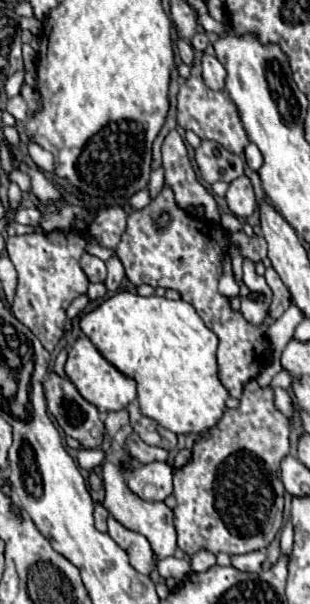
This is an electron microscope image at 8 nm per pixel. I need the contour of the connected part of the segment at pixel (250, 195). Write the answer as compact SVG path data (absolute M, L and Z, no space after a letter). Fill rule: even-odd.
M246 175L234 179L228 187L228 193L226 193L226 201L228 201L228 207L230 211L236 215L236 217L250 217L256 209L256 199L254 199L254 187L250 183L250 179Z

